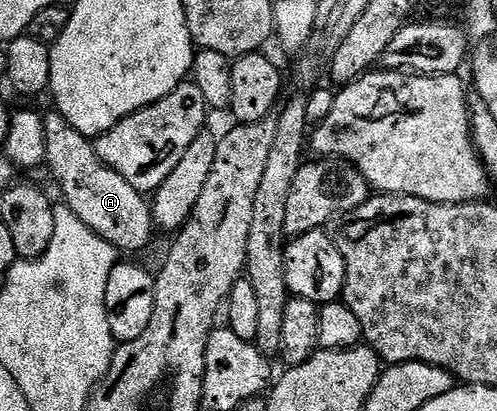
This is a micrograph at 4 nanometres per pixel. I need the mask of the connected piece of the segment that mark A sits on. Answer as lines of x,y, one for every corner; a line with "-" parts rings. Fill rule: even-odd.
56,110
44,119
46,135
45,167
50,167
58,188
62,191
65,207
72,209
76,218
84,222
100,238
107,240
119,253
142,252
156,233
152,204
143,193
138,192
116,170
112,170
98,157
98,151
87,137
70,127

